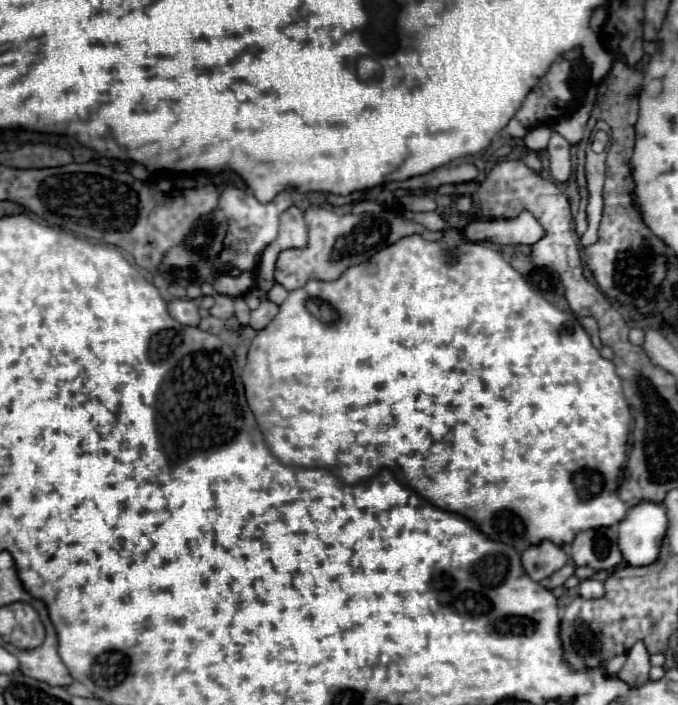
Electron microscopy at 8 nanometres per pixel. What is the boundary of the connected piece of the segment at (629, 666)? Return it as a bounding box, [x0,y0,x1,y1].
[617,641,651,685]

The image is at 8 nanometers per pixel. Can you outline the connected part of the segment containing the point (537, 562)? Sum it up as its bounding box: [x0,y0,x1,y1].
[521,541,567,581]

